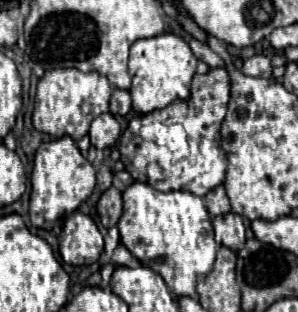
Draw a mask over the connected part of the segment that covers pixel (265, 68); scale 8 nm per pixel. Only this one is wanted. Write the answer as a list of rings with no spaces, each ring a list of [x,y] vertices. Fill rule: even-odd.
[[[252,56],[244,60],[242,72],[246,76],[260,76],[260,78],[270,78],[272,76],[272,64],[266,56]]]

